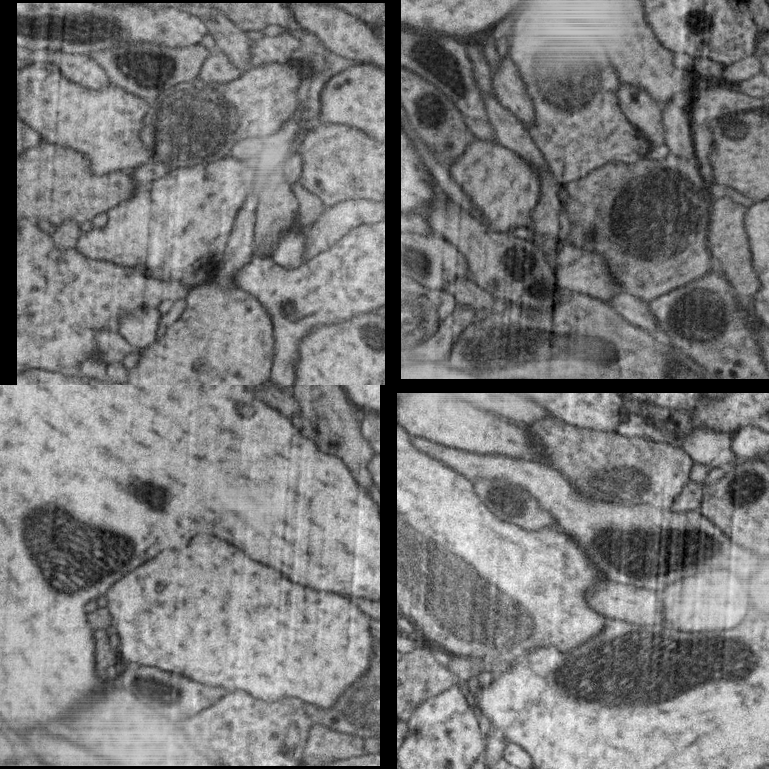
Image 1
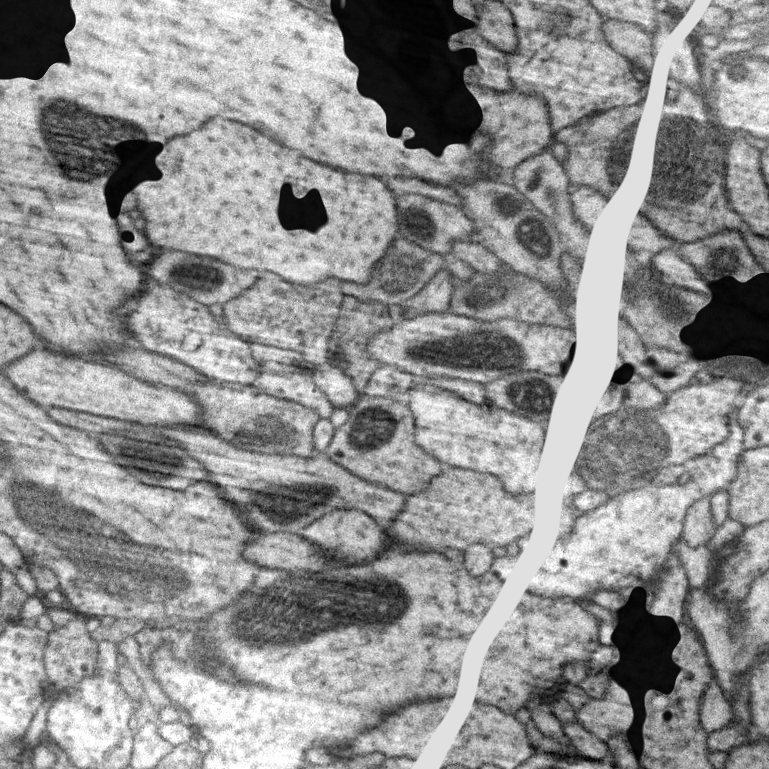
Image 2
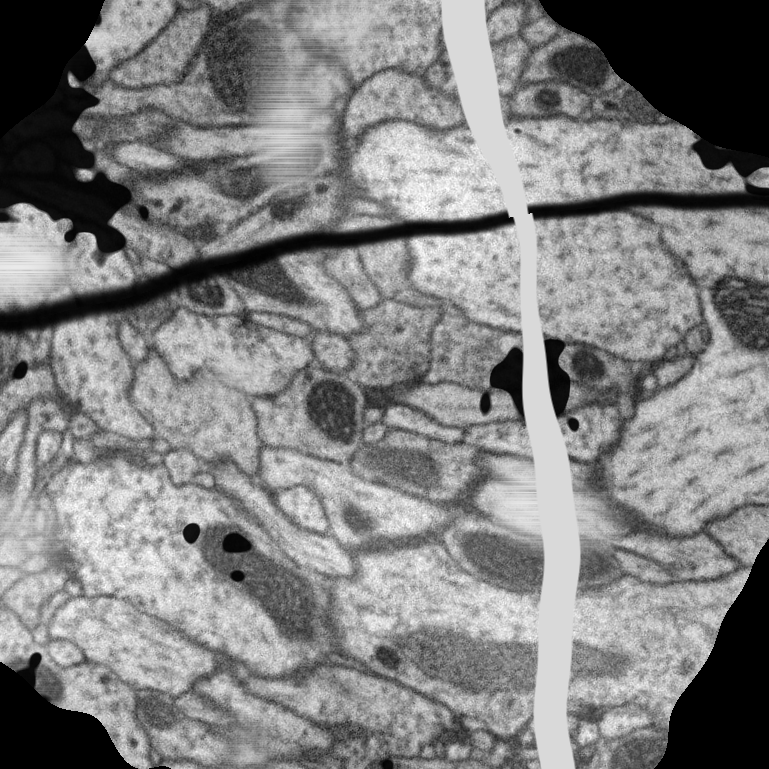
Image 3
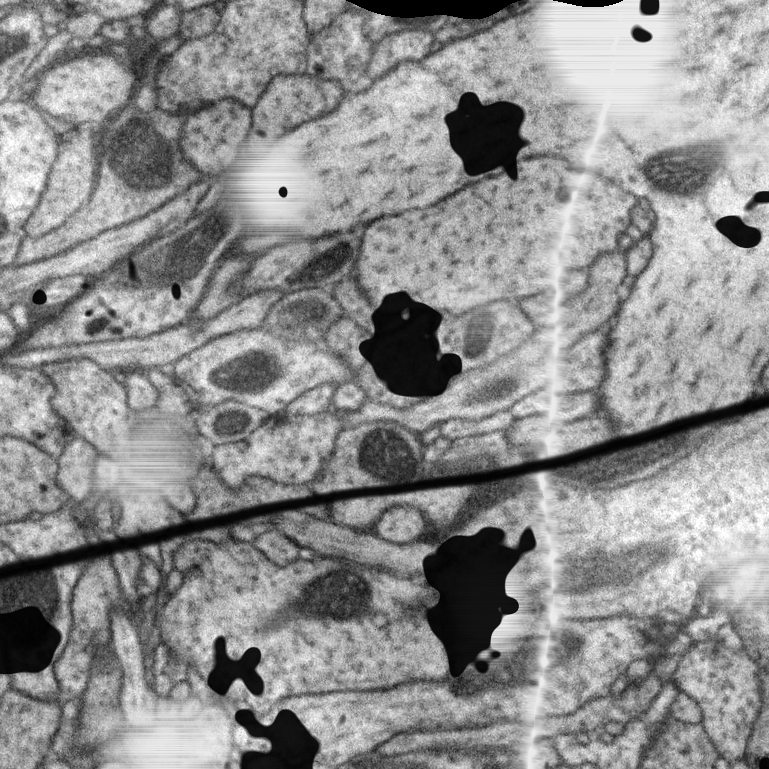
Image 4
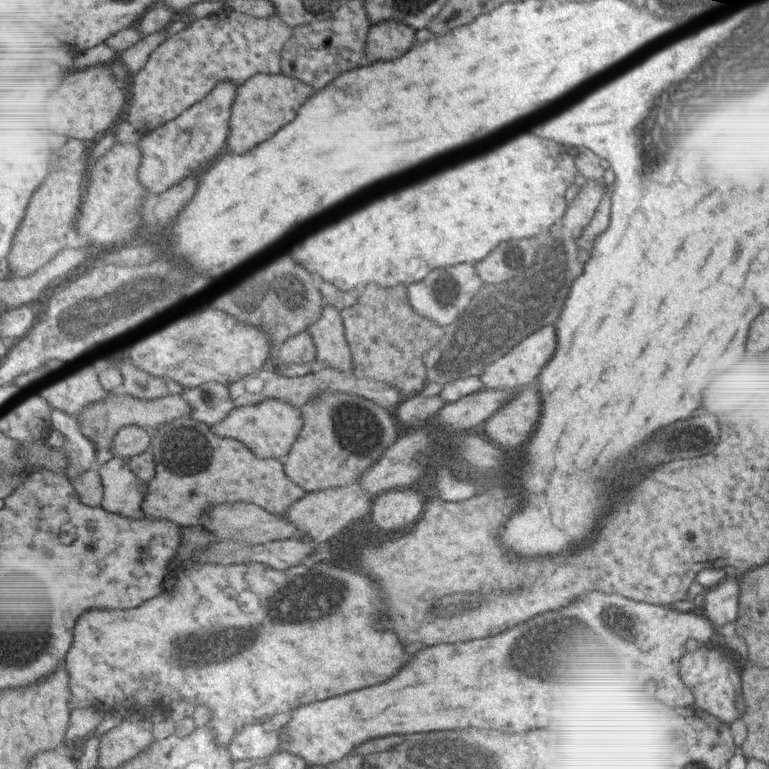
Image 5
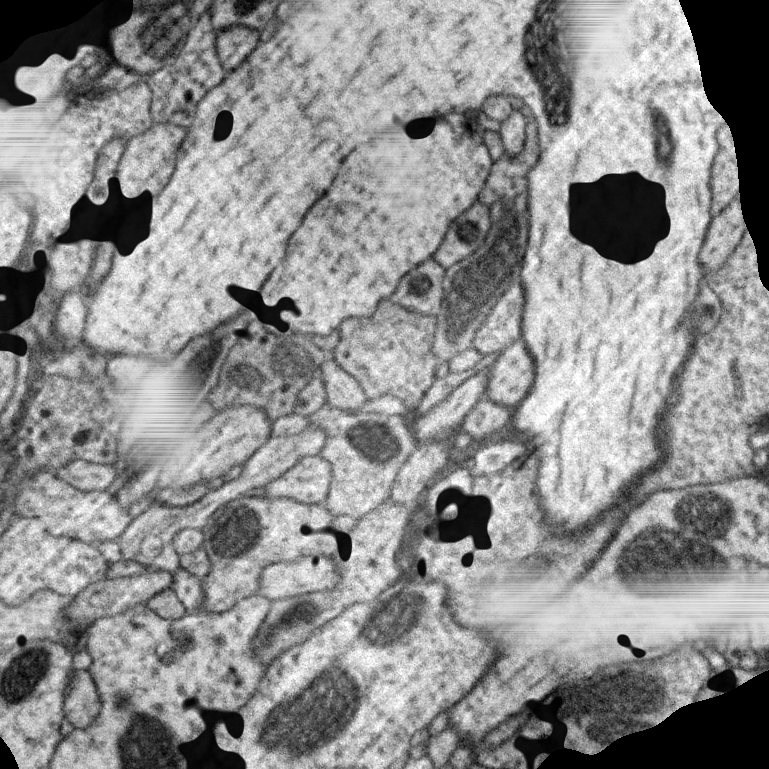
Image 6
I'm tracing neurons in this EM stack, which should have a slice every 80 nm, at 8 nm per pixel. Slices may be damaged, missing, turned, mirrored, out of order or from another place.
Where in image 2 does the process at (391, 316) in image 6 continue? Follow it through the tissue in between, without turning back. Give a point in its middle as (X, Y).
(348, 343)

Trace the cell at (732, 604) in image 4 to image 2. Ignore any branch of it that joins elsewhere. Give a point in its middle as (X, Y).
(3, 548)

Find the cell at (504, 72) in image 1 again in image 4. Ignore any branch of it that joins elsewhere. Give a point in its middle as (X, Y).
(327, 0)

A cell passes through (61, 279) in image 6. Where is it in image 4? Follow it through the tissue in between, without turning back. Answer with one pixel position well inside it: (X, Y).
(210, 139)

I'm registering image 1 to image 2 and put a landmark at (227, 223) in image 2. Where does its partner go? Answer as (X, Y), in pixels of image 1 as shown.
(202, 642)

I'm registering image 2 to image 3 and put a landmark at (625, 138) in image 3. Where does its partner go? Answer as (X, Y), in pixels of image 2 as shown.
(312, 31)

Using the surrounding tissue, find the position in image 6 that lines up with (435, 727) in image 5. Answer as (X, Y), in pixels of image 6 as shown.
(571, 682)

